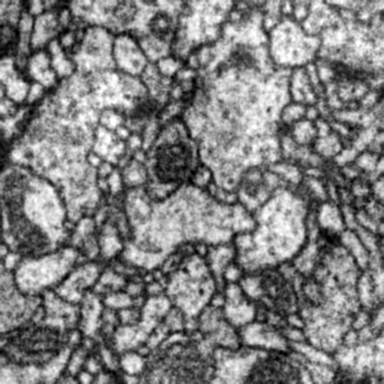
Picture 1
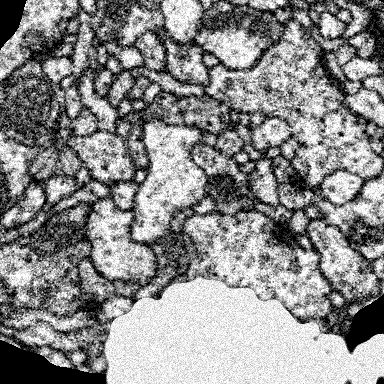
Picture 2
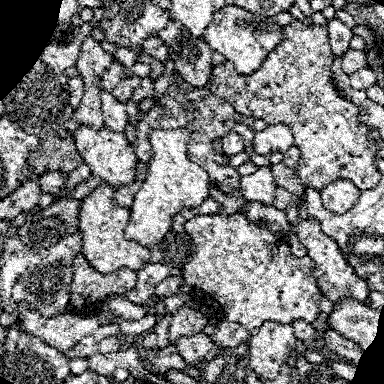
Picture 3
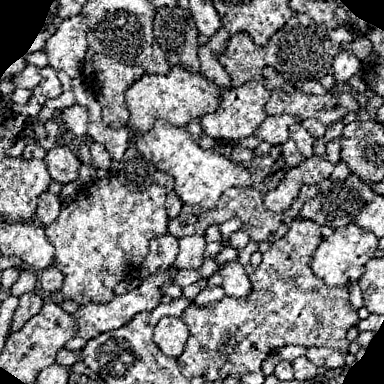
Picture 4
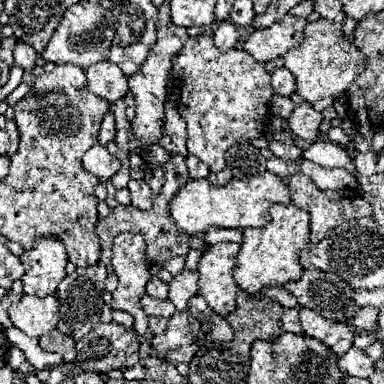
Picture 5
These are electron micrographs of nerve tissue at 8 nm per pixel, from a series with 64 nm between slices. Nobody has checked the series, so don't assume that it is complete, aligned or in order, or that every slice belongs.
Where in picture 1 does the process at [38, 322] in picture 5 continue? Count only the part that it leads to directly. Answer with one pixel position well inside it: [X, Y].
[36, 273]

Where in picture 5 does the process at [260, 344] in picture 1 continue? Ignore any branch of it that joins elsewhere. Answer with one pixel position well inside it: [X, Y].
[339, 335]

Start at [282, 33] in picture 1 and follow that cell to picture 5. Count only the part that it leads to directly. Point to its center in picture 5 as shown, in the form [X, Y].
[265, 44]

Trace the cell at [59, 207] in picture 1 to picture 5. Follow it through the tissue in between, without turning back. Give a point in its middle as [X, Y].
[45, 265]

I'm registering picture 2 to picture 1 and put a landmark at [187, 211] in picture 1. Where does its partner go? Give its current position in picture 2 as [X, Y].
[177, 180]

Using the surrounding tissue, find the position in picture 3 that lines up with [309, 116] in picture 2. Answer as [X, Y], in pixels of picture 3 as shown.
[313, 124]

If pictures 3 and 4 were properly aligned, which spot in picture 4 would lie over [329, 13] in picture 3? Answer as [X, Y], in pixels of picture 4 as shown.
[352, 351]

